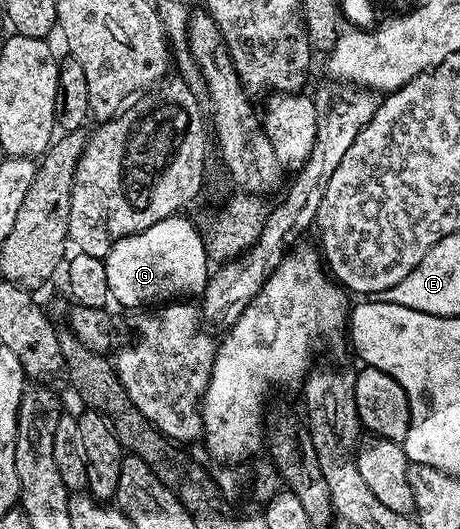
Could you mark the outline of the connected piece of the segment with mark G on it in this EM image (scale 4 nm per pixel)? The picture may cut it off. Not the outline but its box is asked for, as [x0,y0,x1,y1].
[104,213,211,309]

